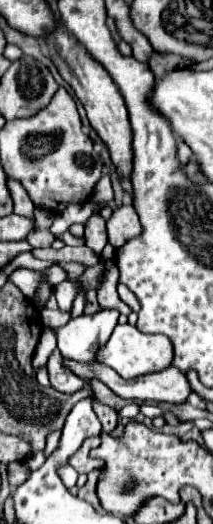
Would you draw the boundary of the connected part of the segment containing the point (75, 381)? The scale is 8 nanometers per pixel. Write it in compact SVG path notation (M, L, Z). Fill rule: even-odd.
M54 350L50 354L48 374L50 374L50 384L60 392L72 394L72 392L84 388L84 380L80 376L76 376L72 370L66 370L66 366L62 362L62 354L58 350Z

